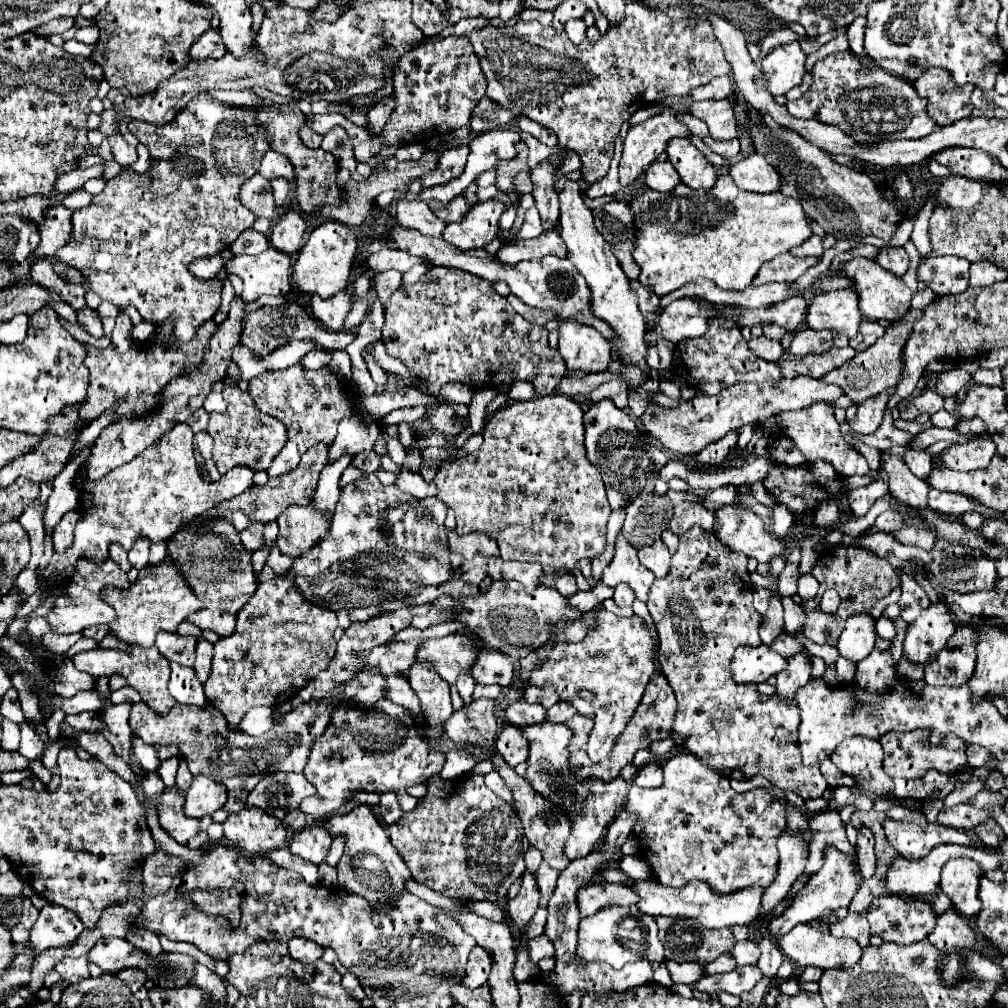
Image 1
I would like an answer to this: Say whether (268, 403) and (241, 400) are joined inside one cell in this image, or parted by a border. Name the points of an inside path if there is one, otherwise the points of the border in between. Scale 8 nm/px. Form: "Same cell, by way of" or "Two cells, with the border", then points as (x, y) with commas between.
Two cells, with the border (249, 391), (255, 401), (256, 409), (259, 409), (263, 414), (275, 417), (281, 421), (281, 424), (285, 425), (289, 440)

